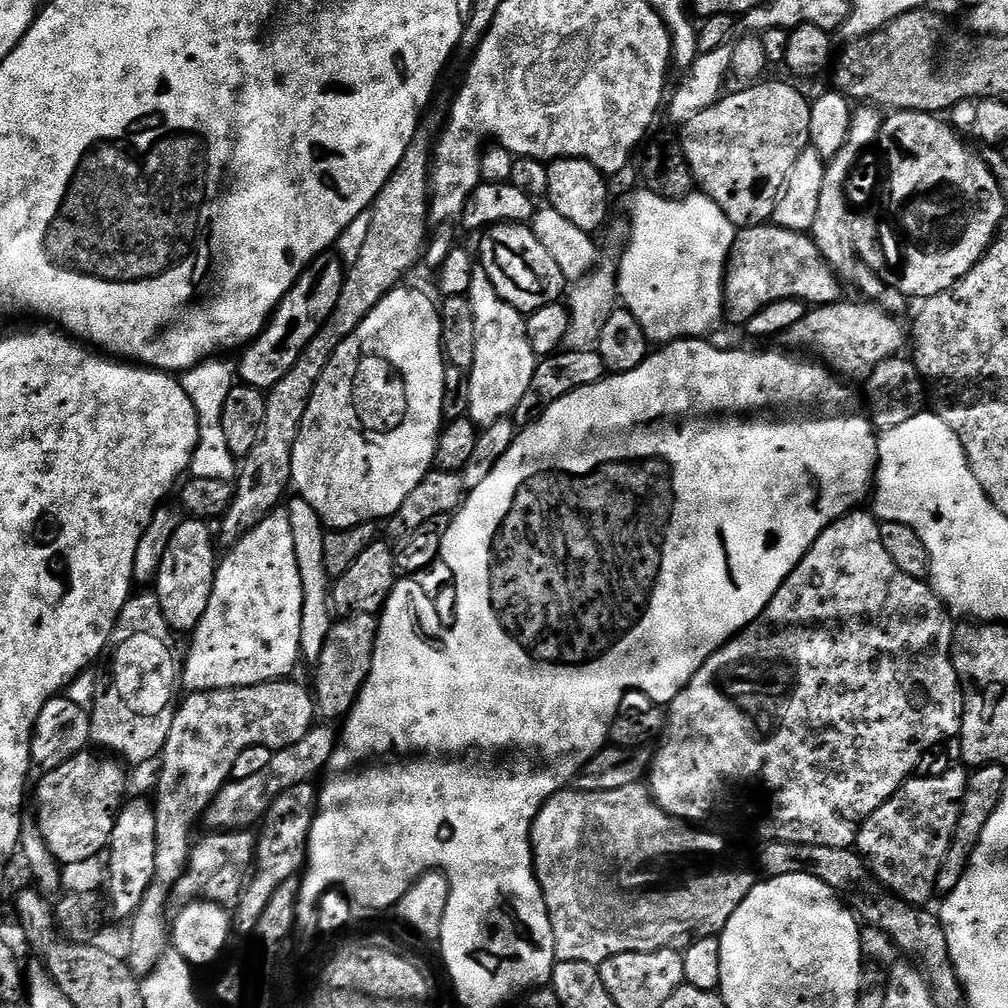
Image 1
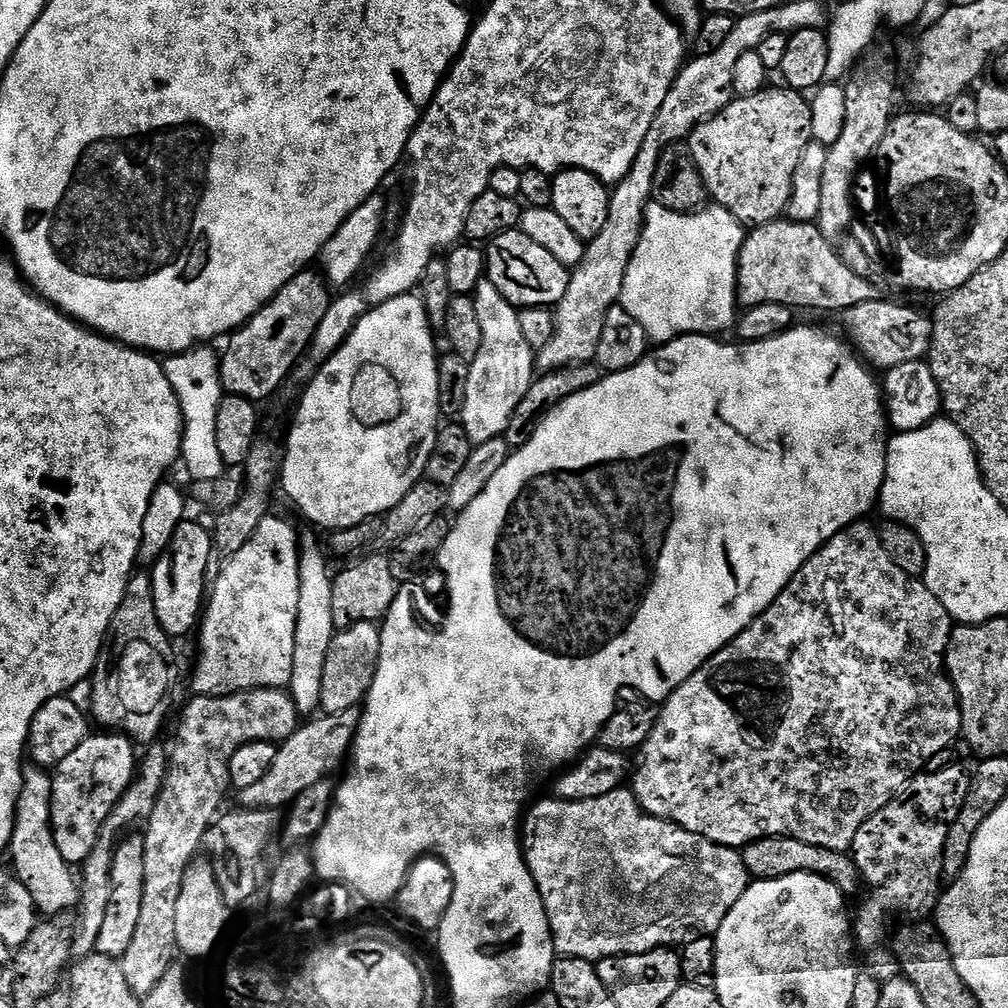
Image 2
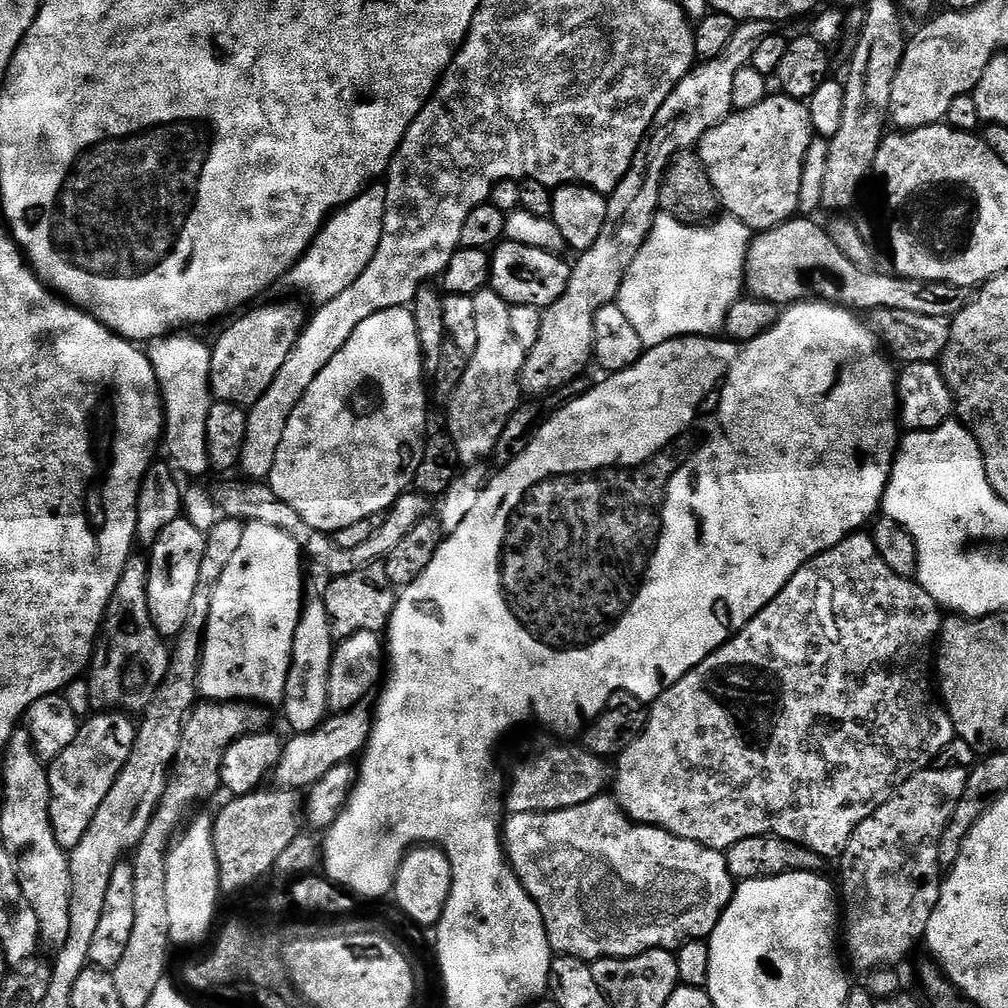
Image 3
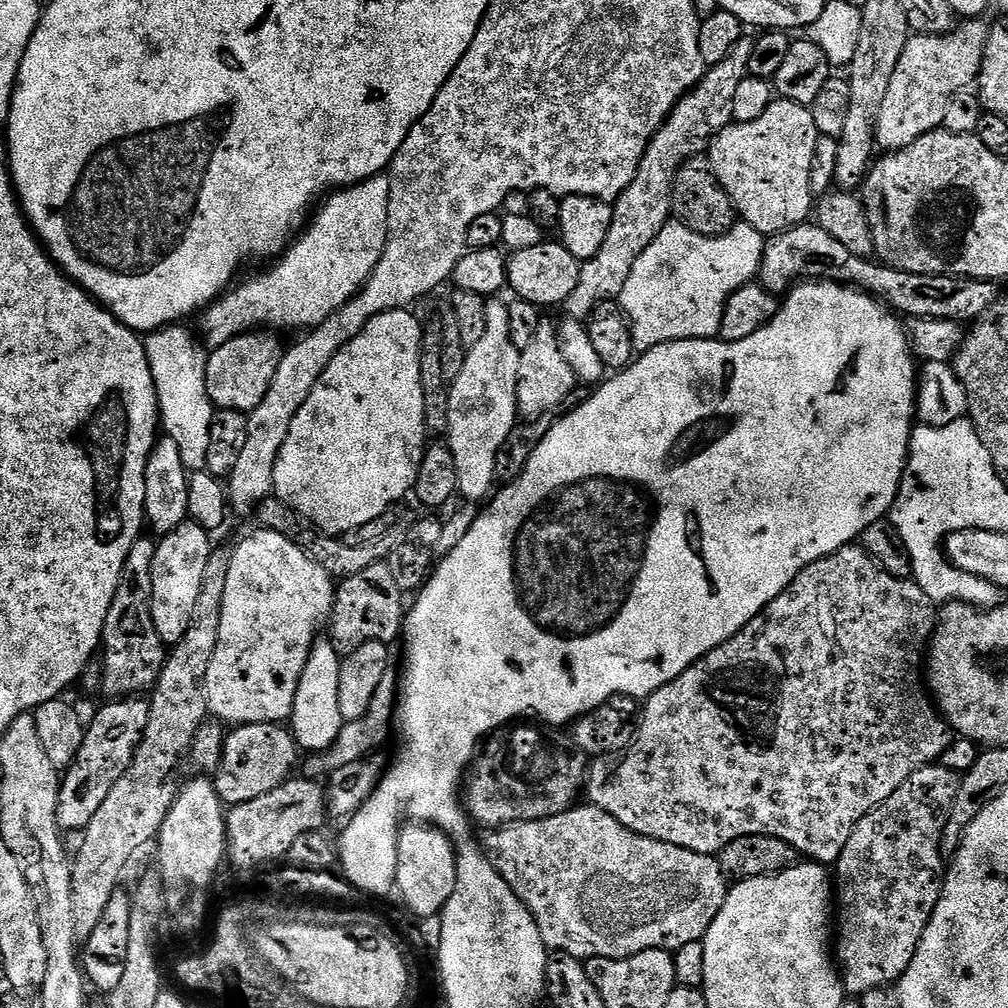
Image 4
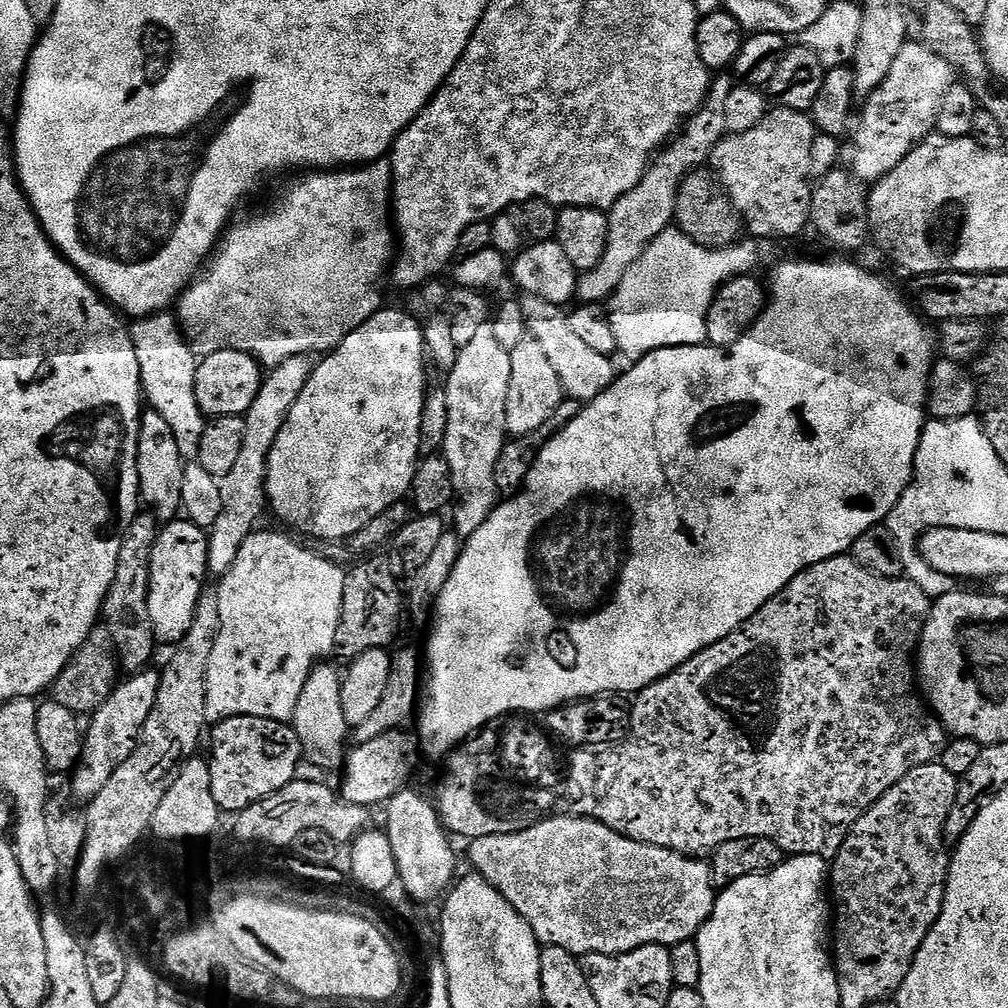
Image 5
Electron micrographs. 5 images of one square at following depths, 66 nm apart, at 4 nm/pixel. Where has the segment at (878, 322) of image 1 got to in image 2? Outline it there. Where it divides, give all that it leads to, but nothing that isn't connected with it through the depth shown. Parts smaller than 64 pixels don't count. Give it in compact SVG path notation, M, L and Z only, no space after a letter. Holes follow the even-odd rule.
M883 298L861 302L859 306L850 306L845 310L842 320L845 332L843 335L873 369L887 370L927 357L928 346L932 341L931 319L904 304L895 304L894 301Z

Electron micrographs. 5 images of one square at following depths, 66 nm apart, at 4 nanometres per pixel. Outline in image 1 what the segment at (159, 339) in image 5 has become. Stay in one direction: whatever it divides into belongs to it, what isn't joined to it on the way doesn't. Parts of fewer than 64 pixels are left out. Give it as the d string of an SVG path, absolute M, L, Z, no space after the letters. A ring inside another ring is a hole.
M209 358L204 363L195 364L183 373L182 383L186 394L190 394L192 400L197 402L212 400L209 404L201 403L196 410L200 437L198 446L192 452L191 475L198 478L222 478L235 481L238 475L238 458L230 450L230 446L226 446L226 434L222 434L222 414L220 413L221 402L226 398L226 394L230 394L234 386L233 365L231 368L230 365L223 364L220 358Z

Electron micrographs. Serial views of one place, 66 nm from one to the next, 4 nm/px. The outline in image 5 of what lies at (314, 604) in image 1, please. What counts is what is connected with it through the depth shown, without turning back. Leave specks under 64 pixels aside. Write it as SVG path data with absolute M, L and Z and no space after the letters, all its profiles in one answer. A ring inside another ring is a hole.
M321 662L312 669L295 708L292 725L308 762L324 770L338 770L346 760L346 738L349 739L350 729L342 709L342 674L328 663L332 662Z

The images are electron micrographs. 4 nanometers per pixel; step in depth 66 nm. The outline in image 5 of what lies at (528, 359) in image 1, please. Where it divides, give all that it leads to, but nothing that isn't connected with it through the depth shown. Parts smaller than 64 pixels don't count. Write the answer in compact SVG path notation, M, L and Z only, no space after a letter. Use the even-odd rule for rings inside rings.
M492 330L479 332L465 348L460 349L458 362L454 362L454 370L447 373L448 389L444 392L444 400L448 403L448 421L444 424L444 461L450 466L452 475L452 491L454 493L454 509L456 508L455 531L461 537L468 538L490 518L490 514L498 503L498 493L494 482L494 466L498 466L498 454L502 454L508 436L506 426L506 402L510 394L510 362L512 353L498 342Z

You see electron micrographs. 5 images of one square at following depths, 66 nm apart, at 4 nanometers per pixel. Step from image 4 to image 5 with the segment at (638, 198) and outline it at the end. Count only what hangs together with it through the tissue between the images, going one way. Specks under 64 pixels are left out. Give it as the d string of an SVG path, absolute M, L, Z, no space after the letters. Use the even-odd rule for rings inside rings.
M720 74L711 81L708 98L702 107L688 119L682 131L656 153L644 173L642 182L624 194L608 213L608 242L602 262L593 272L585 272L576 281L575 299L580 304L598 304L611 301L622 278L642 258L642 254L664 232L673 227L676 219L676 203L685 180L711 161L714 150L725 138L726 98L730 98L734 80L731 75Z

